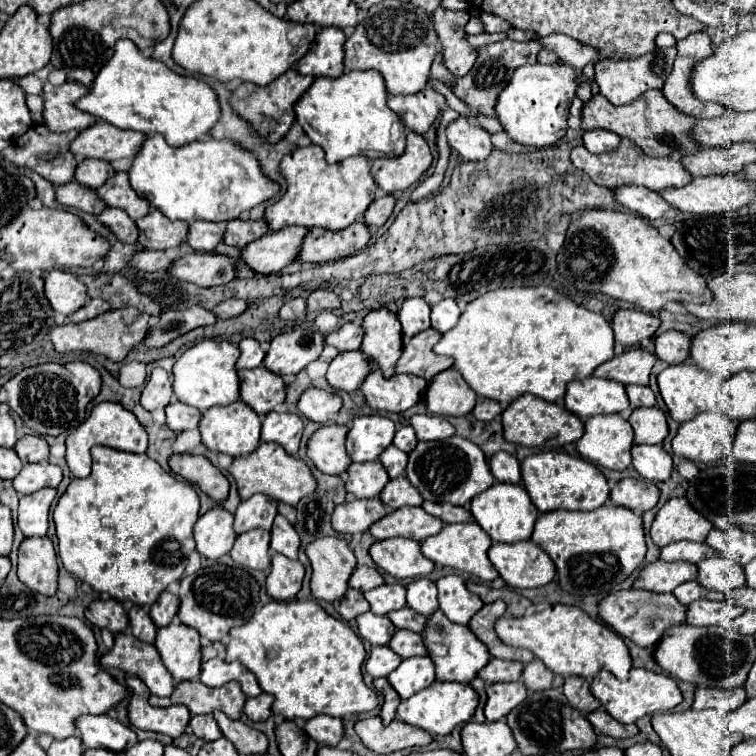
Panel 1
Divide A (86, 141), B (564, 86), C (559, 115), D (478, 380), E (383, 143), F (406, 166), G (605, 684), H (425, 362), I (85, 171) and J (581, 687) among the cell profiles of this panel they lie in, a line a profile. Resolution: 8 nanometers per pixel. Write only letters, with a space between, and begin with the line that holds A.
A
B C
D
E
F
G
H
I
J

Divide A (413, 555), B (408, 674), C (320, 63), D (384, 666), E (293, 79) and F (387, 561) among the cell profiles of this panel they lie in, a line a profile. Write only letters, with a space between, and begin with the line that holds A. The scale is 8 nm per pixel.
A F
B
C
D
E

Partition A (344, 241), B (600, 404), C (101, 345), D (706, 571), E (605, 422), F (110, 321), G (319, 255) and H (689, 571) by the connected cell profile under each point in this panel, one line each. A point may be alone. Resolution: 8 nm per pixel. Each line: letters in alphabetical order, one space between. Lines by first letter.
A G
B
C F
D
E
H

